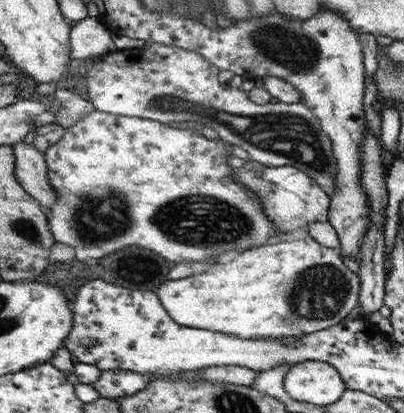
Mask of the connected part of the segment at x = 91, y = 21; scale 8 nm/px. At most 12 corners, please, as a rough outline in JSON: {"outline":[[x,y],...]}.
{"outline":[[98,16],[72,27],[73,59],[85,60],[116,50]]}

